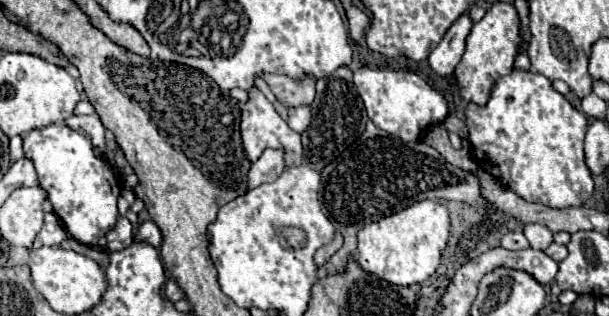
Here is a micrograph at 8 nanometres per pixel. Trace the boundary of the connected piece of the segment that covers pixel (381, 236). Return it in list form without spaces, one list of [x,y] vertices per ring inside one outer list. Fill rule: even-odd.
[[[416,202],[392,216],[364,226],[358,232],[356,262],[364,272],[374,274],[396,286],[420,284],[430,278],[440,266],[440,256],[448,242],[448,230],[448,212],[440,202]]]

